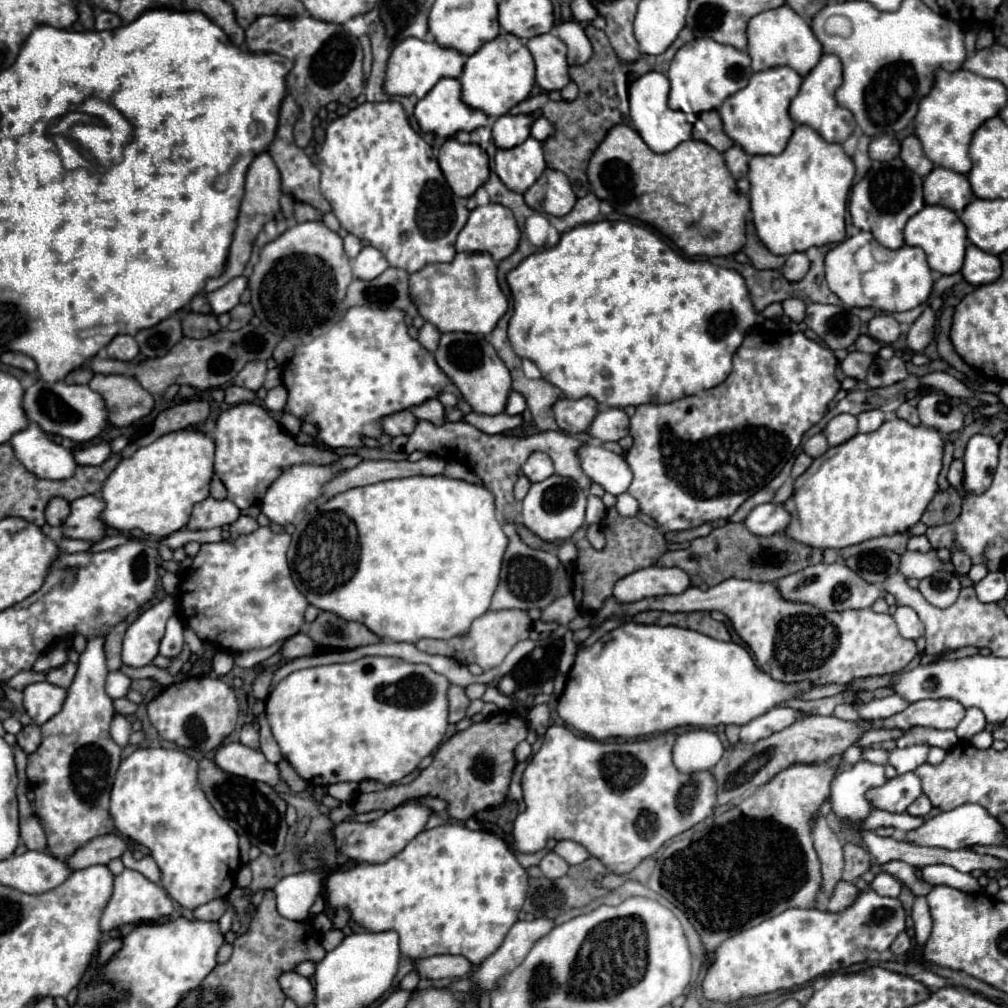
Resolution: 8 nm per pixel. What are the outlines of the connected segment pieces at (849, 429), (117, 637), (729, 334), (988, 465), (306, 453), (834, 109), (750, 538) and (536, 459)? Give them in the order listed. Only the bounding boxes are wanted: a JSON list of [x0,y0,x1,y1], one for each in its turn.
[[823,414,857,446],[105,620,129,670],[507,220,759,408],[963,434,999,494],[213,402,339,510],[789,54,855,144],[659,522,823,586],[523,452,555,482]]

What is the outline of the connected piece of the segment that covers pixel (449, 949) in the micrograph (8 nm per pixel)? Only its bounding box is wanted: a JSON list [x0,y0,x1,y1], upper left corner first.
[325,824,527,966]

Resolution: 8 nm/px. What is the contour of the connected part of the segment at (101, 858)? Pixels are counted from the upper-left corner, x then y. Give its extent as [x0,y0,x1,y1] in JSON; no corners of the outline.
[63,834,127,870]

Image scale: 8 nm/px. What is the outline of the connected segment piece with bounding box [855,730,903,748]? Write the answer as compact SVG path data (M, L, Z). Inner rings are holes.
M869 730L855 744L861 746L861 748L869 748L871 744L877 744L877 742L883 742L883 740L891 740L891 738L897 740L901 734L903 734L903 730Z

